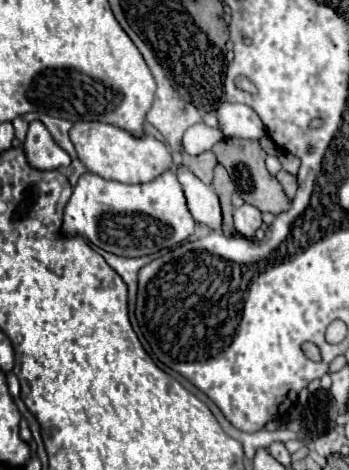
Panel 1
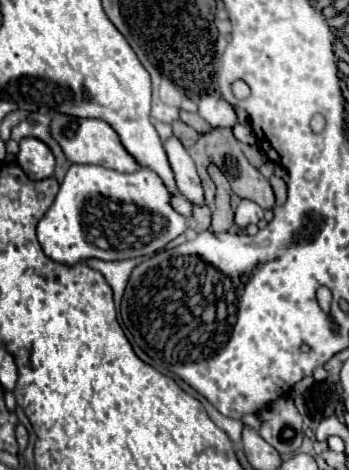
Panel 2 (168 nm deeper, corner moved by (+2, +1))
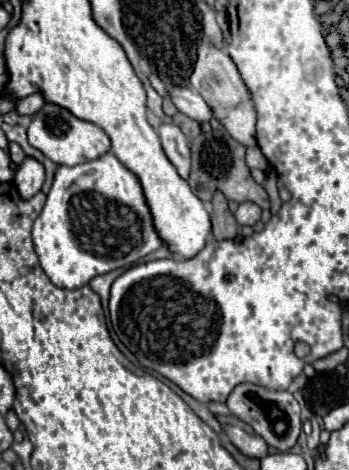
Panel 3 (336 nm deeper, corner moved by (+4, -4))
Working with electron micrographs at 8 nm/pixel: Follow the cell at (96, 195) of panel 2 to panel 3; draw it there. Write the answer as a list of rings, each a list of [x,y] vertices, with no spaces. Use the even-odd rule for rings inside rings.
[[[114,154],[78,166],[58,166],[32,240],[40,266],[58,288],[80,288],[98,274],[132,266],[164,242],[154,228],[142,184]]]

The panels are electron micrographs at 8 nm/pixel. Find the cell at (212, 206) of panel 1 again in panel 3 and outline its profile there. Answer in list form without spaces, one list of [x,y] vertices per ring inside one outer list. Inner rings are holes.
[[[162,124],[158,134],[160,134],[160,142],[162,142],[162,148],[164,148],[168,160],[174,164],[178,174],[184,180],[188,180],[188,176],[190,176],[190,146],[188,146],[186,136],[174,124]]]

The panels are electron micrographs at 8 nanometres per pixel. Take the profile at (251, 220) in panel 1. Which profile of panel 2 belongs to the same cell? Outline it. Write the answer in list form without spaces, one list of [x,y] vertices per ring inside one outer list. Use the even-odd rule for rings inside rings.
[[[242,199],[240,205],[236,207],[236,225],[238,227],[246,227],[250,223],[258,223],[262,219],[262,207],[254,201],[248,201],[248,199]]]

